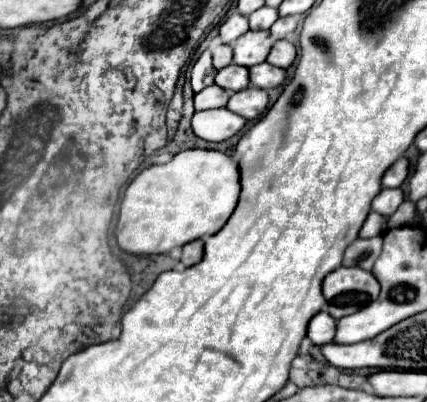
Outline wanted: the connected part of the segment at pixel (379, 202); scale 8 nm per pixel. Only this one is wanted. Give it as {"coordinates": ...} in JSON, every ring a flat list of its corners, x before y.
{"coordinates":[[383,188,375,198,373,198,373,204,371,208,383,216,391,216,399,204,403,202,403,190,401,188]]}

